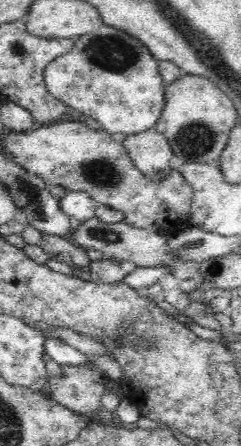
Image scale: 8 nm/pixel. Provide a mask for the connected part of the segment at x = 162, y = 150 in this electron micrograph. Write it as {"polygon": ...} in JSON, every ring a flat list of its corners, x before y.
{"polygon":[[155,130,128,136,124,142,134,167,147,179,160,183,172,175,170,159,173,152,166,137]]}

